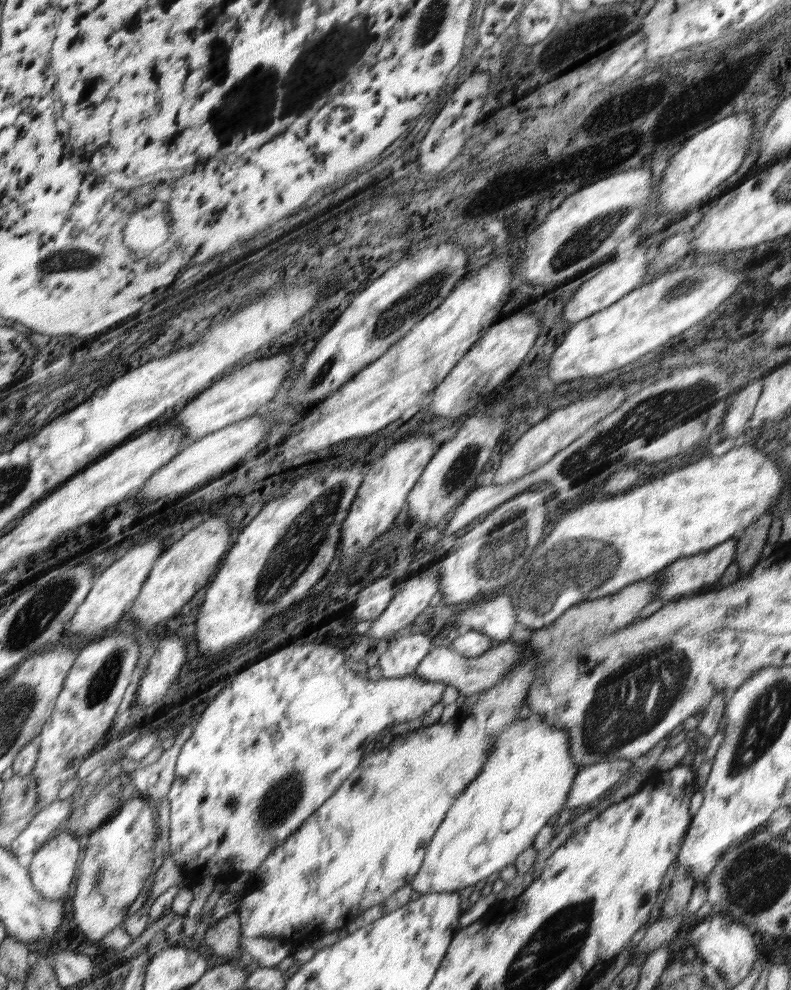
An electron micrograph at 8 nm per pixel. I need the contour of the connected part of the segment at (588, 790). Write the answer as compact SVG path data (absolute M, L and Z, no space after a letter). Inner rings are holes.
M614 759L581 767L574 777L563 810L588 805L595 801L618 782L631 765L632 762L629 760Z

